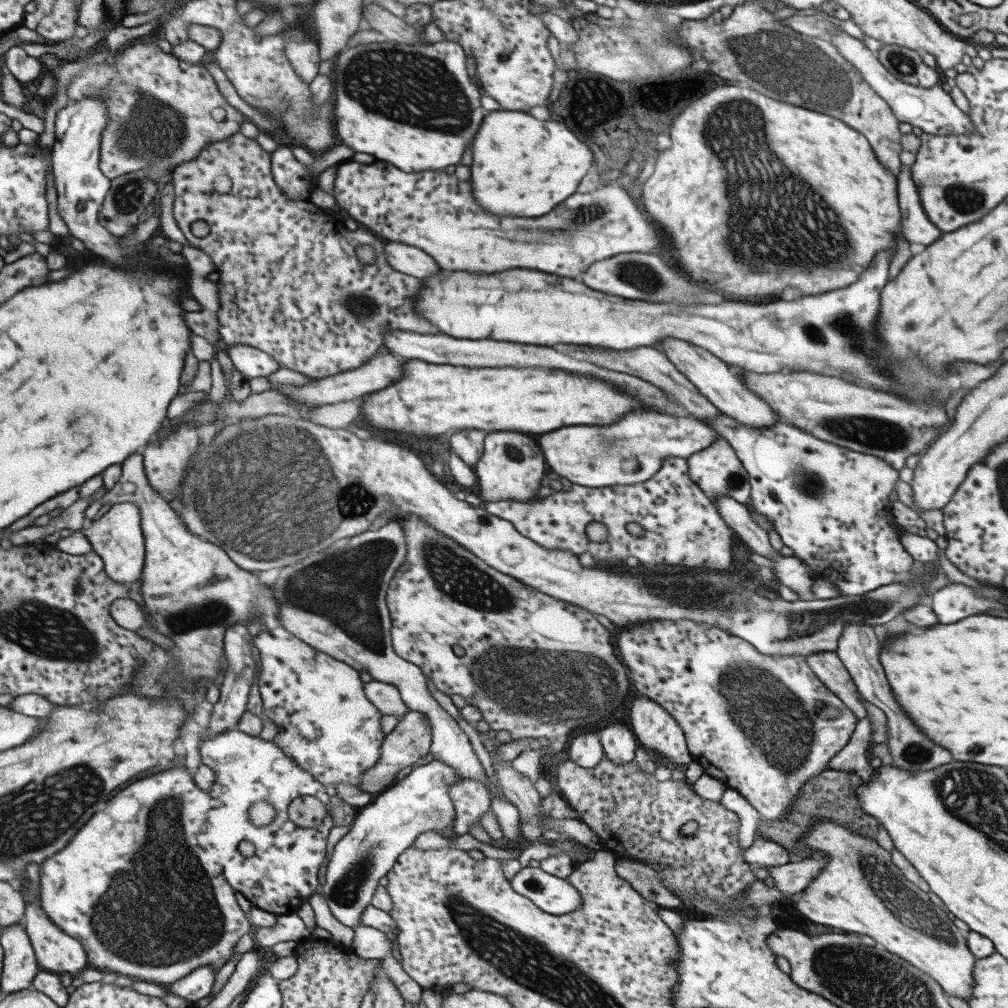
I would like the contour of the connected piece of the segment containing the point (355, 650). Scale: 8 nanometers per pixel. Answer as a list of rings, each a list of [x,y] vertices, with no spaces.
[[[391,519],[391,522],[387,520],[385,523],[349,538],[347,544],[341,548],[341,552],[337,554],[337,566],[335,566],[335,552],[331,556],[331,550],[329,550],[329,554],[325,554],[323,560],[319,558],[313,564],[311,564],[313,556],[309,556],[309,558],[303,558],[303,560],[295,562],[295,564],[285,565],[285,568],[280,568],[275,582],[270,585],[273,600],[277,605],[279,626],[305,642],[305,644],[310,645],[311,648],[324,652],[335,660],[343,661],[357,672],[365,670],[372,680],[395,686],[406,708],[409,711],[422,712],[429,721],[432,737],[428,752],[431,754],[431,758],[449,765],[461,779],[475,779],[484,782],[489,800],[493,798],[489,788],[495,788],[493,796],[503,798],[503,802],[507,802],[505,794],[501,793],[495,779],[488,780],[484,775],[483,768],[477,761],[477,757],[475,757],[463,730],[459,728],[455,720],[445,710],[441,709],[441,706],[427,691],[426,678],[420,668],[416,664],[403,660],[393,652],[390,640],[390,620],[385,597],[389,579],[403,562],[405,551],[405,537],[400,519],[397,521]]]

